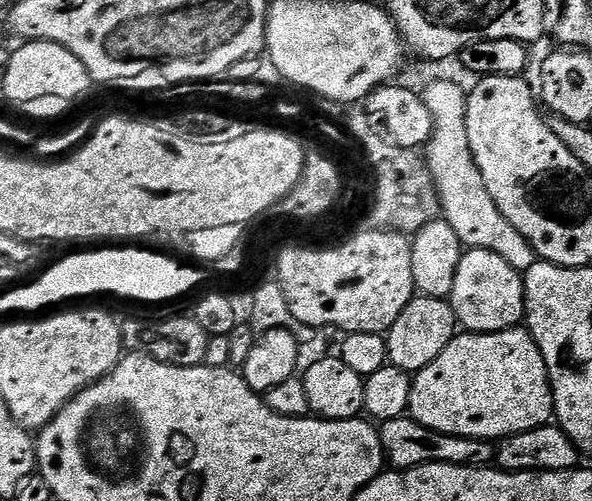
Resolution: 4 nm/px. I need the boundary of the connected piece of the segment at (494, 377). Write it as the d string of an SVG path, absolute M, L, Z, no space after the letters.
M526 328L492 334L456 333L445 352L418 371L411 383L410 417L442 434L498 440L546 426L554 413L545 356Z

